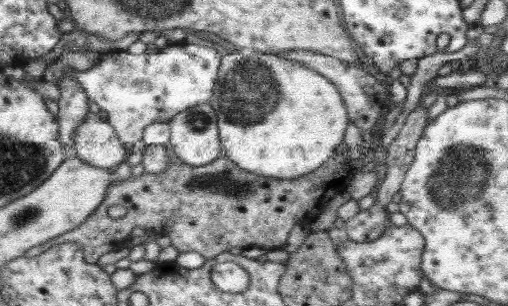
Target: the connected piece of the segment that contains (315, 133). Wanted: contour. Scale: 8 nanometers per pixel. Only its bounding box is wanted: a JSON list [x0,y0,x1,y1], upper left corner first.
[208,48,349,178]

